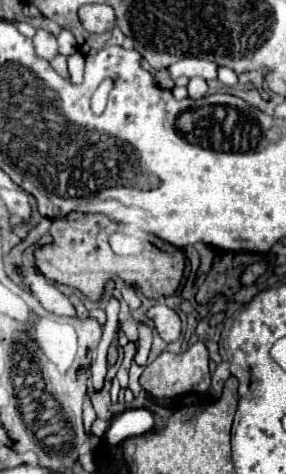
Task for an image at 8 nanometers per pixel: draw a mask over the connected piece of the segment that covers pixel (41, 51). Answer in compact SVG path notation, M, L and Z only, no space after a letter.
M37 30L37 34L33 36L33 46L35 54L43 60L53 60L57 56L57 40L47 30Z

